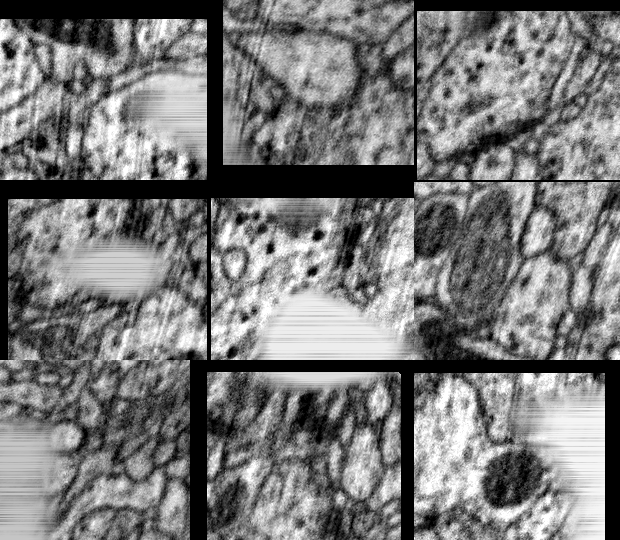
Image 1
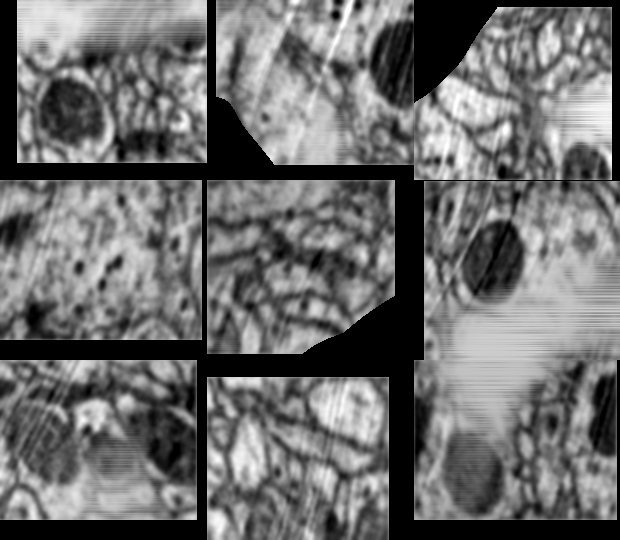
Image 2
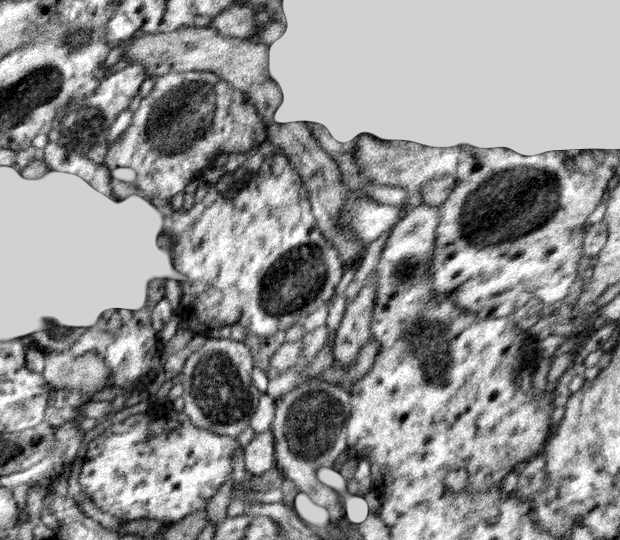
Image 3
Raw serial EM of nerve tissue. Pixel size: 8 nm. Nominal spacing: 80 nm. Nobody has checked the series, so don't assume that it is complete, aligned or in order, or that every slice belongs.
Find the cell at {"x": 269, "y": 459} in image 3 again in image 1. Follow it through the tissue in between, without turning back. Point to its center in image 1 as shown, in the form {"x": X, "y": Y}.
{"x": 67, "y": 436}

